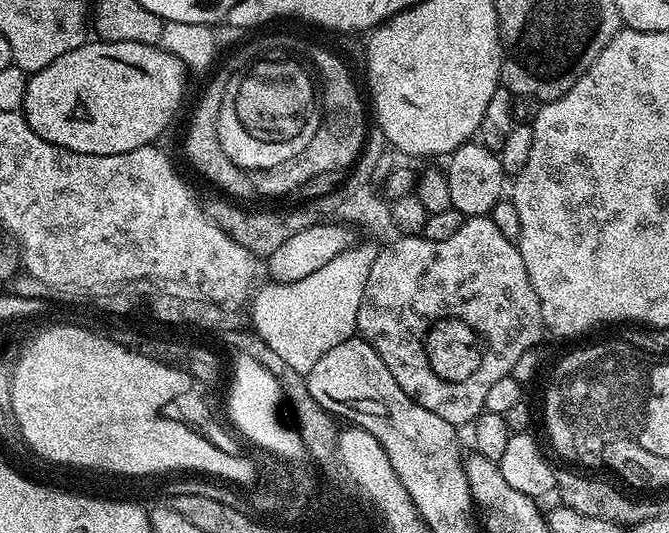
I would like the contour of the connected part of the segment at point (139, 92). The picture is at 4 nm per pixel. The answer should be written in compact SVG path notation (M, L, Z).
M86 42L78 46L78 50L70 50L70 54L62 54L62 58L54 58L50 66L31 73L28 76L25 100L22 109L24 120L34 130L34 134L41 136L46 142L57 144L59 148L65 148L78 154L94 154L95 156L109 156L110 154L126 154L130 150L146 148L157 143L156 140L168 128L168 123L176 116L180 103L184 100L184 87L188 84L189 69L177 56L170 54L162 46L155 44L143 44L142 42Z

